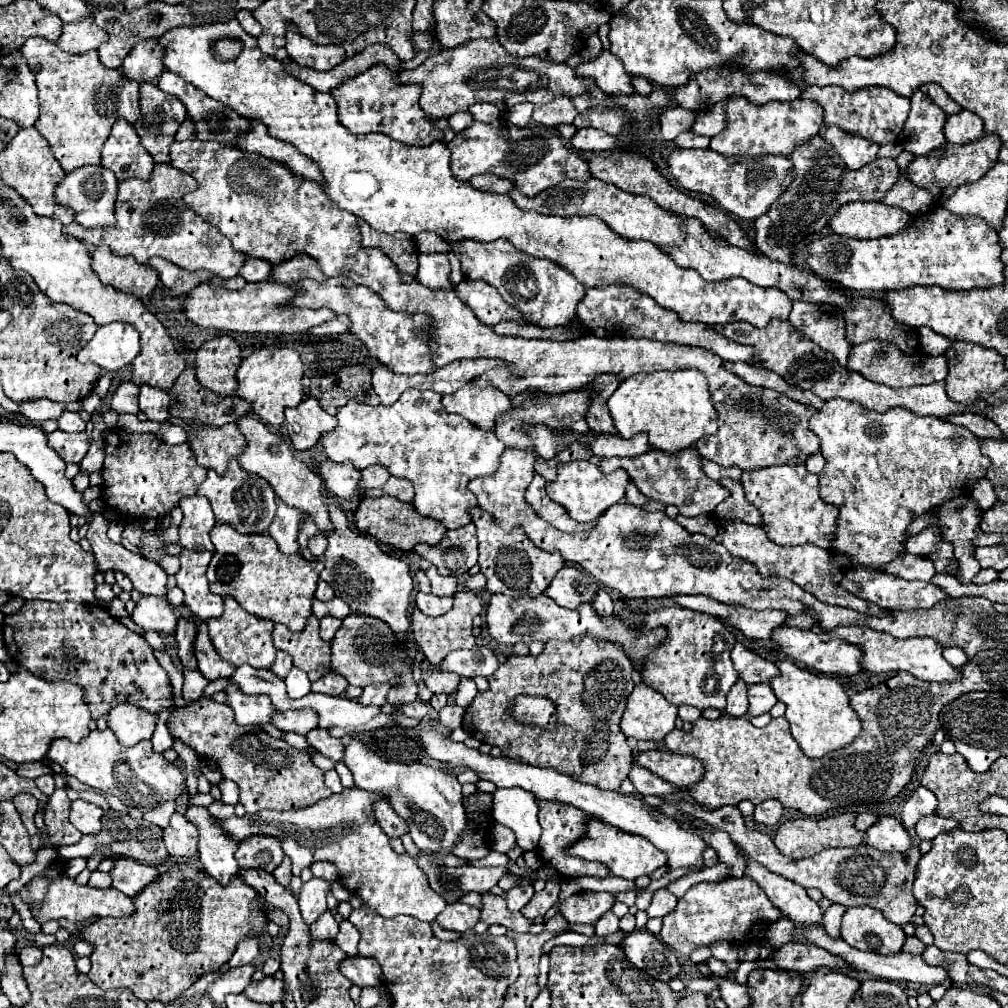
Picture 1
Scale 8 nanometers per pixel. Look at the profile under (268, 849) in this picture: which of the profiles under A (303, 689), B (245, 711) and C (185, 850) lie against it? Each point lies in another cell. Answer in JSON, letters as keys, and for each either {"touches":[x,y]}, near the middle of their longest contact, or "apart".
{"A":"apart","B":"apart","C":"apart"}

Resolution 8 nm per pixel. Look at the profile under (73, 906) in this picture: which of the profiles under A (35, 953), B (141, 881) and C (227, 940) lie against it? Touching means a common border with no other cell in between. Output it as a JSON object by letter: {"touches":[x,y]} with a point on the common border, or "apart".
{"A":"apart","B":{"touches":[121,892]},"C":{"touches":[113,917]}}

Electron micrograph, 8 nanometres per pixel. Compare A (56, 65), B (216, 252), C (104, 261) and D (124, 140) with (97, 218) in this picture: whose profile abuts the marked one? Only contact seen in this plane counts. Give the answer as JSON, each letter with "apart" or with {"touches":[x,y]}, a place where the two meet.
{"A":{"touches":[83,166]},"B":{"touches":[114,205]},"C":"apart","D":{"touches":[112,172]}}

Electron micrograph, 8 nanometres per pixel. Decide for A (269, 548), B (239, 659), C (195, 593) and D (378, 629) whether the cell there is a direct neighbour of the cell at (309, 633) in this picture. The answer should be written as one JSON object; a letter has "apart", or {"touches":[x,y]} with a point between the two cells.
{"A":{"touches":[290,628]},"B":{"touches":[271,638]},"C":"apart","D":{"touches":[330,655]}}

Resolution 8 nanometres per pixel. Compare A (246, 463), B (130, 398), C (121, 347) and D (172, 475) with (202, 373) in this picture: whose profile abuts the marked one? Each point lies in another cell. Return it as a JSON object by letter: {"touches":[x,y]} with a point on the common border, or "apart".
{"A":"apart","B":"apart","C":"apart","D":"apart"}

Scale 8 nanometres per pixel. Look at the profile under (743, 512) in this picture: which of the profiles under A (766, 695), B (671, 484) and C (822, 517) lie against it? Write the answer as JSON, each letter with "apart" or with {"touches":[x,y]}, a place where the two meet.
{"A":"apart","B":{"touches":[724,499]},"C":{"touches":[750,502]}}

